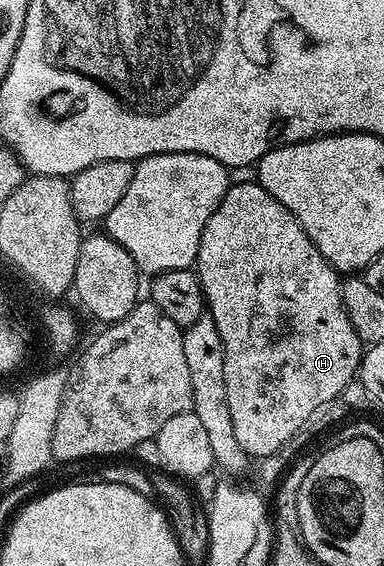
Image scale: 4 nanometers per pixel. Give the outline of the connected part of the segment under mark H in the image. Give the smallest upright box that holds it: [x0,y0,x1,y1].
[196,182,364,458]

